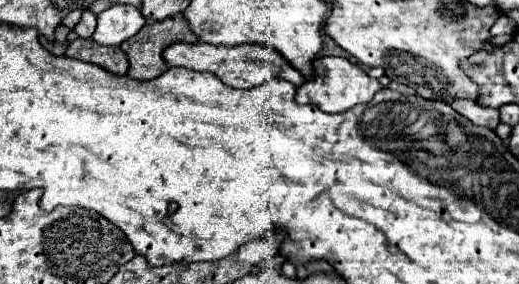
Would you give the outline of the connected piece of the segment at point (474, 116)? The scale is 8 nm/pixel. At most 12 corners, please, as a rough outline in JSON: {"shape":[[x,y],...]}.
{"shape":[[452,102],[474,126],[496,130],[500,114],[478,102]]}

